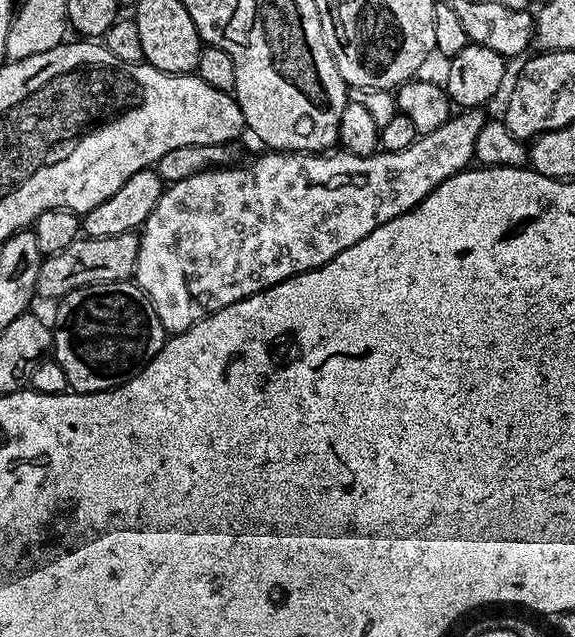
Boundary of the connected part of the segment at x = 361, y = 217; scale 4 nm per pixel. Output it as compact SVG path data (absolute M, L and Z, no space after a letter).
M481 108L458 111L456 114L450 115L449 120L443 122L443 126L439 126L439 130L431 130L418 135L414 144L409 144L406 148L399 149L398 152L378 150L372 156L356 156L344 150L333 150L328 154L284 153L269 150L264 153L266 156L251 161L246 168L222 166L207 172L200 172L191 178L183 178L183 182L178 184L170 184L162 191L155 210L151 210L151 214L145 219L144 225L140 229L141 245L137 255L135 283L149 296L149 301L153 304L155 314L164 326L166 333L176 334L186 332L187 329L198 324L203 317L210 316L212 312L217 312L220 308L226 308L243 298L262 292L265 288L281 284L293 276L298 276L301 272L309 272L313 268L322 268L327 262L331 262L331 258L335 258L343 250L355 246L355 242L367 238L367 234L371 234L371 230L399 218L403 213L410 212L412 208L416 208L417 204L423 202L423 198L431 195L444 180L470 167L475 160L473 154L475 138L479 136L479 130L483 130L487 119L486 113L483 113L484 111Z

